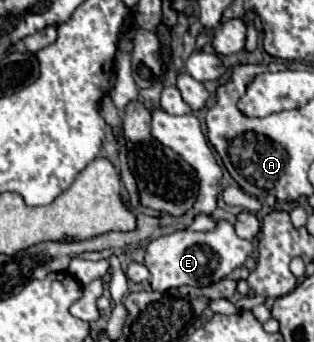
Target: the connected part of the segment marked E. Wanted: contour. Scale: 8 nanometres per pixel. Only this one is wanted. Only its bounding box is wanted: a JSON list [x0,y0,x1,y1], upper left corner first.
[143,221,253,291]

